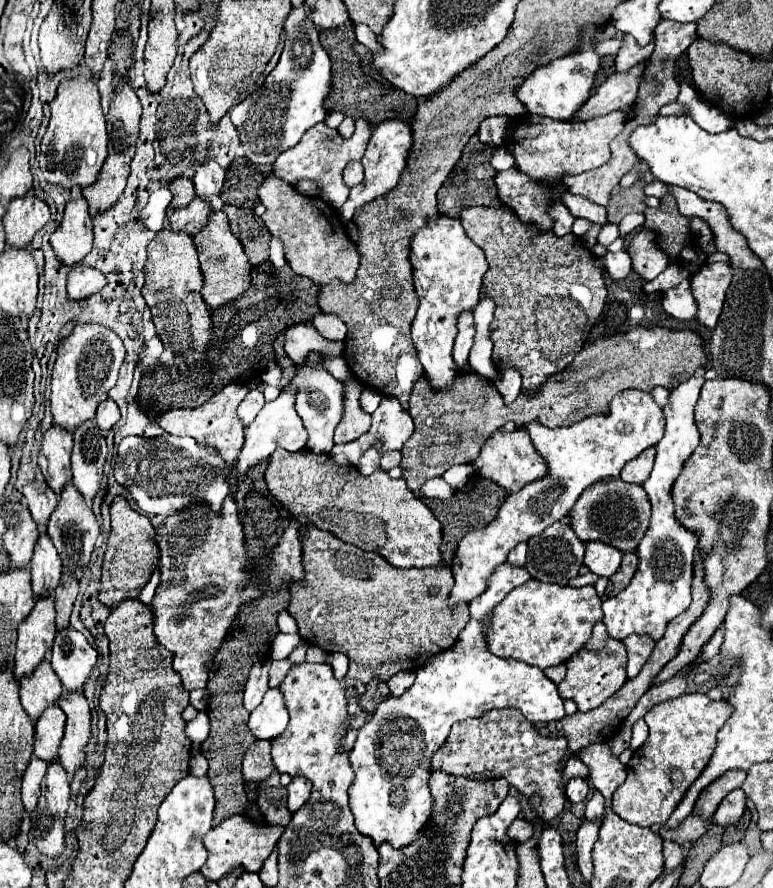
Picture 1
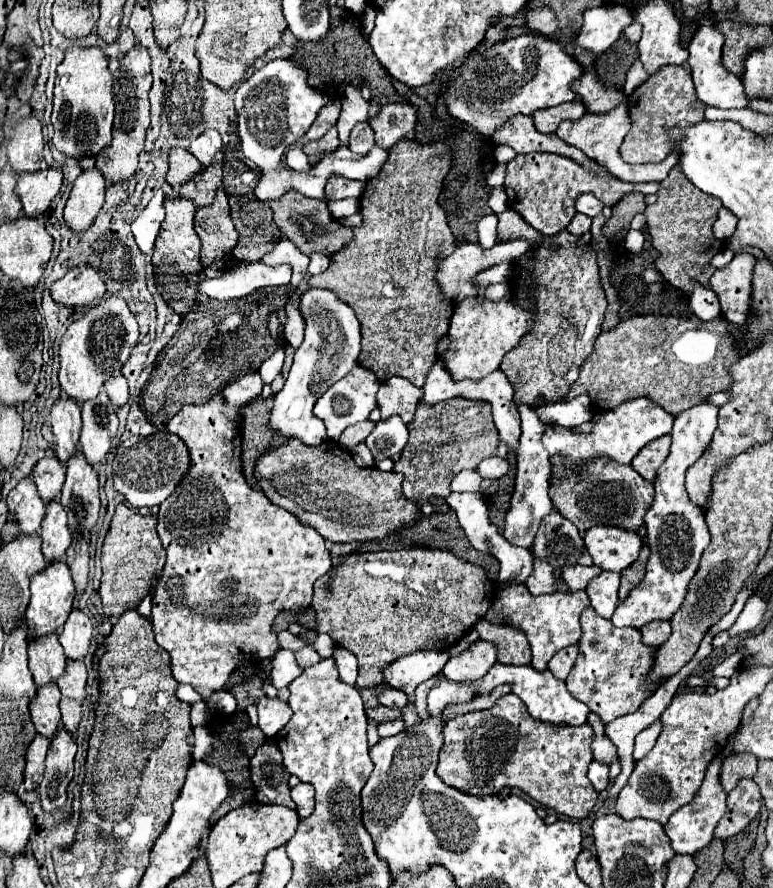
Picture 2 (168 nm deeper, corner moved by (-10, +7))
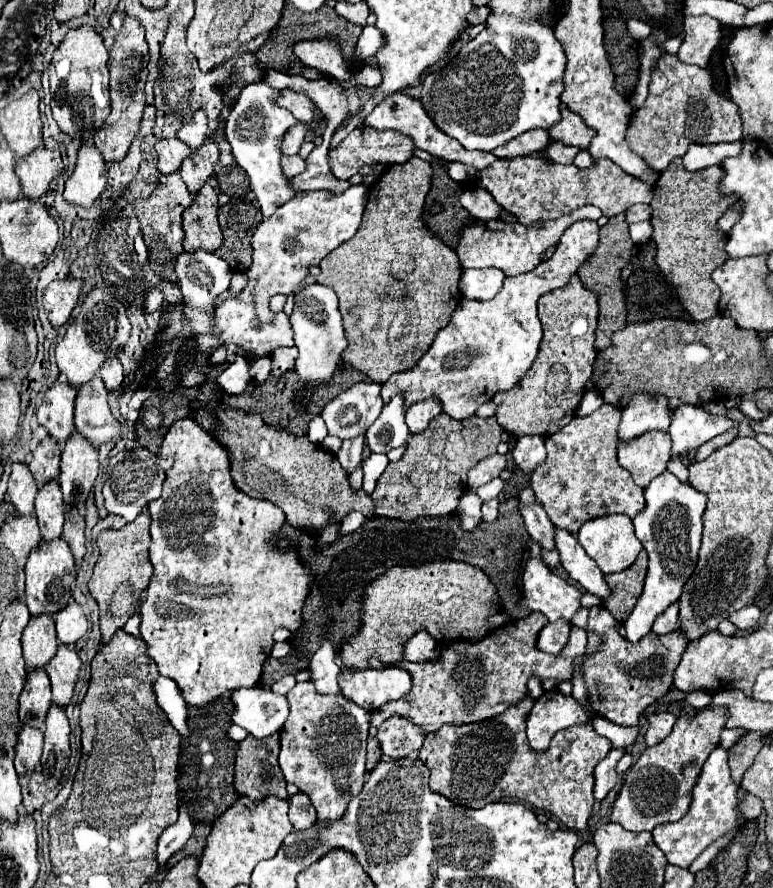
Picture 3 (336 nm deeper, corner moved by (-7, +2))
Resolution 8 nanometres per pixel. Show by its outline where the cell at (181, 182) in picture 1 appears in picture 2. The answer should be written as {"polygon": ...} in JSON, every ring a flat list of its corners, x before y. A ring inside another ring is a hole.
{"polygon":[[172,149,168,163,170,163,170,169,168,169,166,181,172,187,184,185,186,181,194,179,202,171,202,165,196,161,196,157,192,157,192,153,184,149]]}

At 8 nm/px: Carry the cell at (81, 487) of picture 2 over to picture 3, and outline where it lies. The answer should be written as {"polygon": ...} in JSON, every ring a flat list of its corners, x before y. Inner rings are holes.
{"polygon":[[73,432,61,452,61,474,59,484,67,504,75,504,79,510,85,508,87,494,99,474,97,450,85,440,83,434]]}

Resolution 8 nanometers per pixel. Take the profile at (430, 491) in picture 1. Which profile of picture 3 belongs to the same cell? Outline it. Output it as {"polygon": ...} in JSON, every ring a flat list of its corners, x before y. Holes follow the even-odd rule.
{"polygon":[[493,454,489,458,483,458,475,468,469,470,469,490,475,492,481,484,497,478,505,470,505,464,507,464,507,460,501,454]]}

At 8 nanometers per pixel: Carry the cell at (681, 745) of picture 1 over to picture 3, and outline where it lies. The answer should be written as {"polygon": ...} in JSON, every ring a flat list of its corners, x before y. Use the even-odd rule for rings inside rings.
{"polygon":[[711,708,683,714,677,718,673,732,653,748,647,748,641,758,627,770,625,782,613,802,611,822,621,824,629,832,651,832,659,824,683,818,691,804,691,790,709,754,719,746,719,734,725,728,727,710]]}

